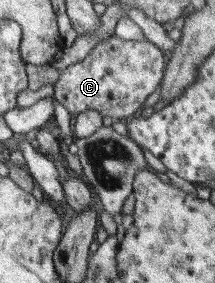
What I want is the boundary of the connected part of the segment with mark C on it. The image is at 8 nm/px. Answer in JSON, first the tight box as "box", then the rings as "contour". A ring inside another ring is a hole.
{"box":[54,36,164,121],"contour":[[[114,36],[99,44],[80,63],[67,67],[60,74],[54,84],[54,97],[62,106],[74,115],[85,111],[96,111],[102,118],[110,117],[115,120],[127,121],[132,118],[148,94],[158,88],[164,69],[164,54],[160,48],[147,39],[124,40],[124,37]],[[118,76],[120,84],[126,84],[128,94],[120,96],[140,96],[140,98],[120,98],[120,112],[118,114]]]}

